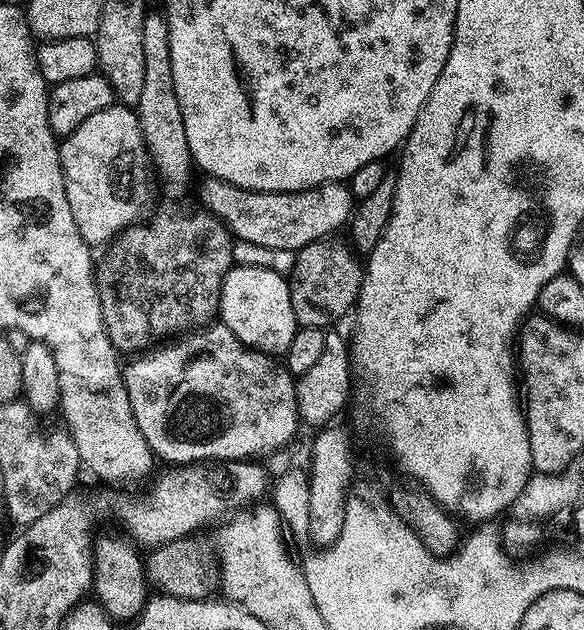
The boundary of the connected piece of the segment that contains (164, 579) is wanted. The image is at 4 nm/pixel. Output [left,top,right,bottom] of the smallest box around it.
[145,535,221,601]

